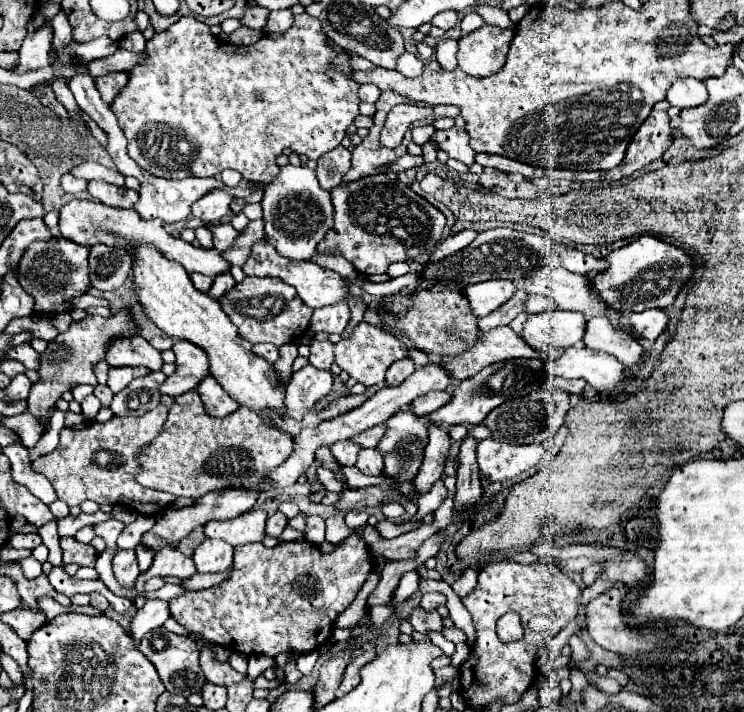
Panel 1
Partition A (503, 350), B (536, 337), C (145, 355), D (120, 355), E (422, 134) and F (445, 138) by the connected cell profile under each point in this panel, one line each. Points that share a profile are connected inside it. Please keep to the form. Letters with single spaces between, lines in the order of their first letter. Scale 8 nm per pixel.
A
B
C D
E
F

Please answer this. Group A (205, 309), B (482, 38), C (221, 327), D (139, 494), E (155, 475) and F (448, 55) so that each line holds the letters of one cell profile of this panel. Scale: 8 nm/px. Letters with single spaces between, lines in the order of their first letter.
A C
B
D
E
F

